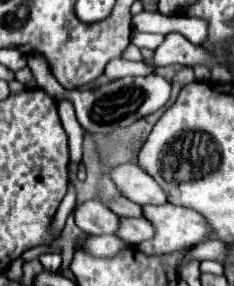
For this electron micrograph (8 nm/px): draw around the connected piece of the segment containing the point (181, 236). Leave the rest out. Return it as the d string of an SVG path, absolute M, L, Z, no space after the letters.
M176 204L144 206L144 214L146 220L154 224L156 236L140 242L136 248L148 256L172 254L210 240L212 226L200 212L194 212L192 208Z

